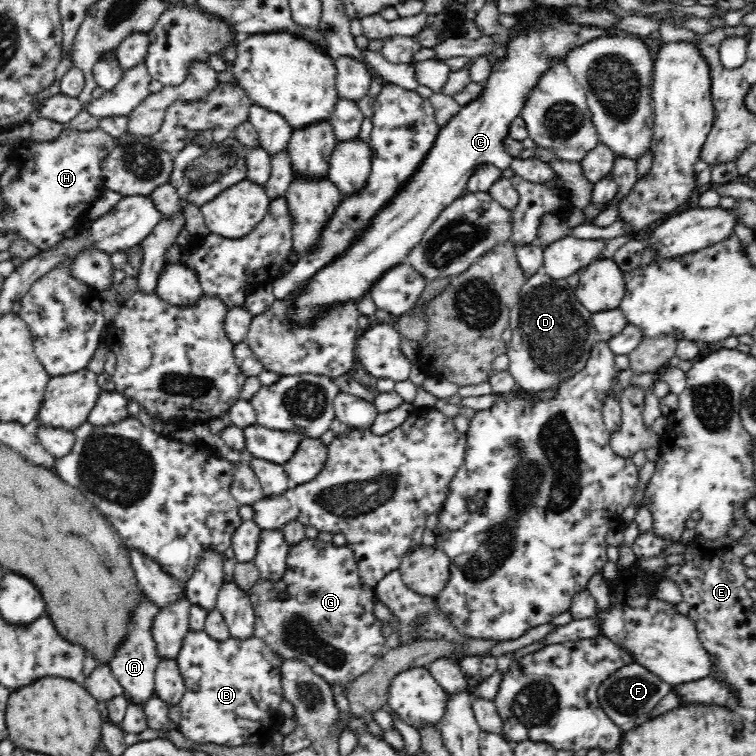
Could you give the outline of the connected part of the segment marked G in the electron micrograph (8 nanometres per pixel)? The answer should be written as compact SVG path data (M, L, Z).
M305 539L295 546L296 548L289 548L284 579L282 579L280 583L275 583L274 585L266 582L266 580L260 579L257 586L254 586L252 591L248 593L255 613L255 637L264 640L266 645L273 652L282 656L282 660L294 658L307 662L314 674L324 678L328 683L336 683L343 687L344 683L352 682L353 680L356 680L357 676L368 672L378 659L382 658L386 652L389 652L389 649L386 647L386 640L382 637L382 634L380 634L382 622L373 616L373 605L377 601L375 590L362 589L362 587L360 587L360 573L358 573L357 562L354 560L352 551L349 548L346 548L345 545L341 547L332 547L330 542L323 543L318 539L313 541Z

